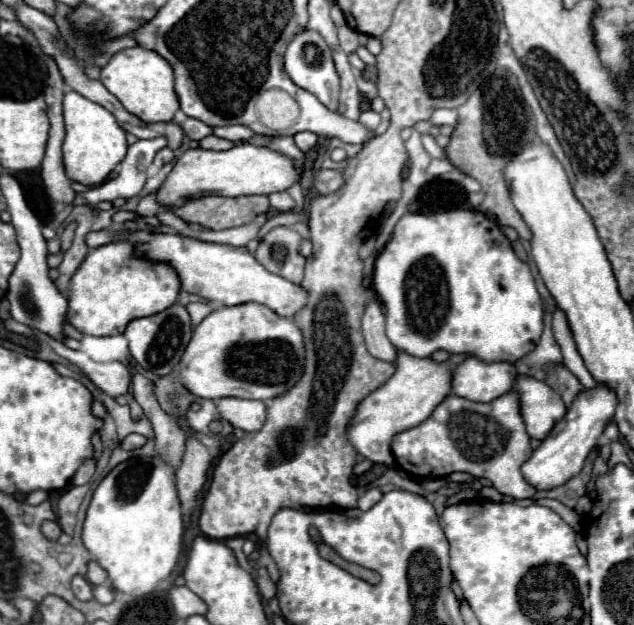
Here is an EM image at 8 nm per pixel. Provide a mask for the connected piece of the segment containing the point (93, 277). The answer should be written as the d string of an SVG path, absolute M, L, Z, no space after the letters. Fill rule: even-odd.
M112 241L86 255L68 283L66 321L84 335L120 335L128 321L148 317L176 303L180 281L166 263L152 263L132 255L132 243Z

